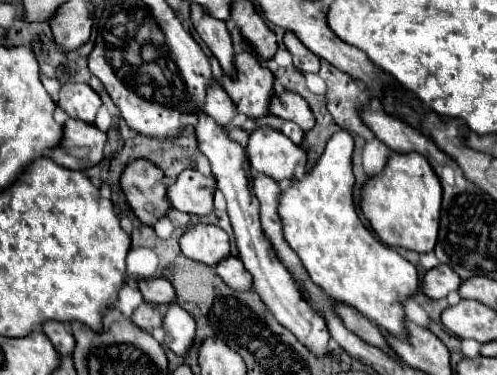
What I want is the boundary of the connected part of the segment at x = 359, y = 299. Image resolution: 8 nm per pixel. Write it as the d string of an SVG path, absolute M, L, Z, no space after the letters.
M336 132L316 166L300 180L290 180L288 188L278 196L278 214L284 238L298 254L302 266L316 286L330 298L354 306L370 322L382 330L406 338L402 300L418 290L416 266L404 260L394 248L380 242L358 218L352 200L352 148L350 132Z

